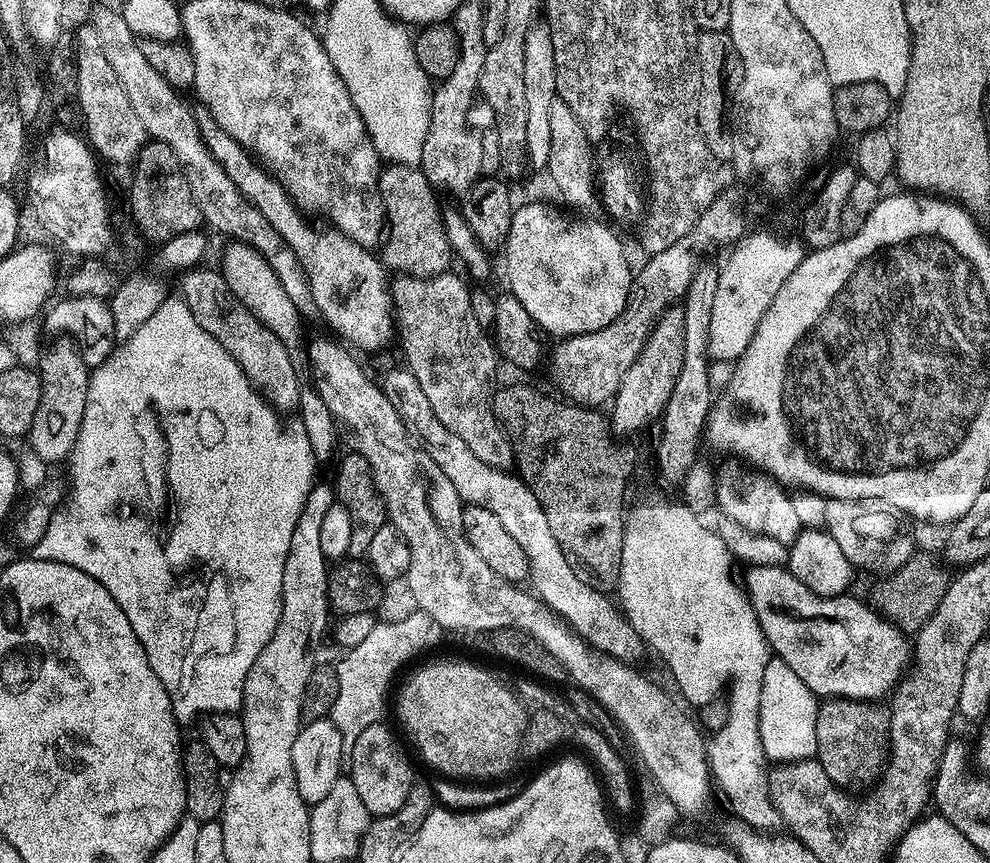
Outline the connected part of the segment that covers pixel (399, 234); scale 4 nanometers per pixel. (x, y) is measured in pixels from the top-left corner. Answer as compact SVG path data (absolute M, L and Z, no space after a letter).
M389 163L380 174L380 191L390 225L382 244L385 261L388 259L400 268L436 268L440 260L453 259L454 253L448 247L448 235L444 229L442 208L436 205L437 193L419 167Z

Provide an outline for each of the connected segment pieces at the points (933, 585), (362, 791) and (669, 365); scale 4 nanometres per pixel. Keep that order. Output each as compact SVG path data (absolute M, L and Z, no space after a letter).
M920 550L896 572L889 572L886 578L877 579L880 581L872 588L871 607L901 632L919 632L920 627L932 617L934 610L938 610L938 602L942 602L950 583L949 573L940 569L941 561L937 560L930 553Z
M387 723L371 724L358 734L354 742L354 754L350 758L352 772L350 778L354 782L362 802L366 802L369 817L389 816L394 814L406 802L414 783L412 764L404 753L402 745L396 741L396 736L386 726Z
M672 306L667 309L652 327L648 341L642 346L636 361L626 370L611 401L610 420L620 433L636 432L647 424L652 424L664 415L664 407L676 385L678 370L682 370L684 357L684 309Z

